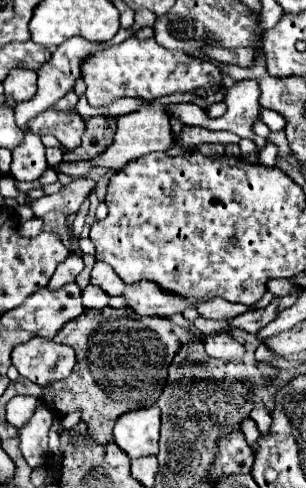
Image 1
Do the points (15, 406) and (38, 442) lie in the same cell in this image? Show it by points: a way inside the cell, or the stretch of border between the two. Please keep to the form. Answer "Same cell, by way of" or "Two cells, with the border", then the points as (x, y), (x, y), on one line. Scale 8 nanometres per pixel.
Two cells, with the border (19, 429), (22, 428), (22, 426), (24, 426), (24, 424), (28, 422), (28, 420), (34, 415), (34, 412), (37, 410), (37, 405), (40, 402)

